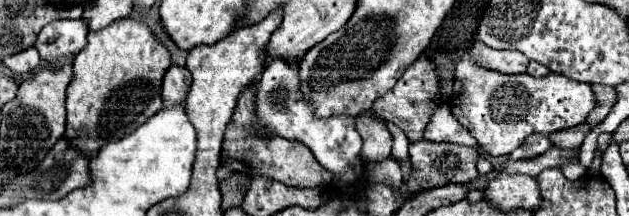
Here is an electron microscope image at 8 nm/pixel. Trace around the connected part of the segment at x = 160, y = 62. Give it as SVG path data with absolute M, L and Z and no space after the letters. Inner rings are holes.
M125 17L99 31L89 31L87 47L73 59L73 79L67 87L65 137L75 143L75 149L95 157L105 143L135 131L163 109L161 81L169 65L171 55L167 47L143 21Z

